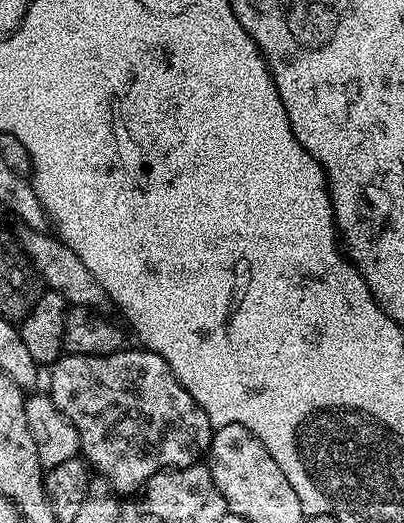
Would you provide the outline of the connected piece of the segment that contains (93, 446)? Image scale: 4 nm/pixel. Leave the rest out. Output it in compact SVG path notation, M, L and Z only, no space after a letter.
M122 348L114 354L67 354L62 353L52 363L47 393L53 403L75 424L79 432L80 457L100 477L106 478L121 496L133 496L144 487L146 480L160 470L174 470L191 466L202 457L203 451L213 438L214 427L207 420L207 412L195 404L191 392L175 380L175 372L167 368L167 360L144 348Z

